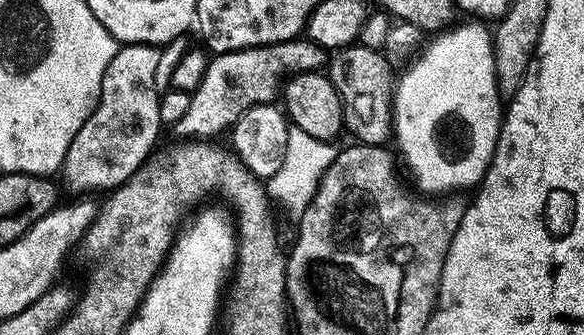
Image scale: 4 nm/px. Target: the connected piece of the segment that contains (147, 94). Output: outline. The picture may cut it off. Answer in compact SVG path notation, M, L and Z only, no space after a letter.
M123 44L109 60L101 80L99 106L81 124L81 132L73 136L61 174L79 192L103 189L110 192L143 169L152 157L151 149L159 138L159 93L156 89L156 67L160 63L160 47L145 44Z

